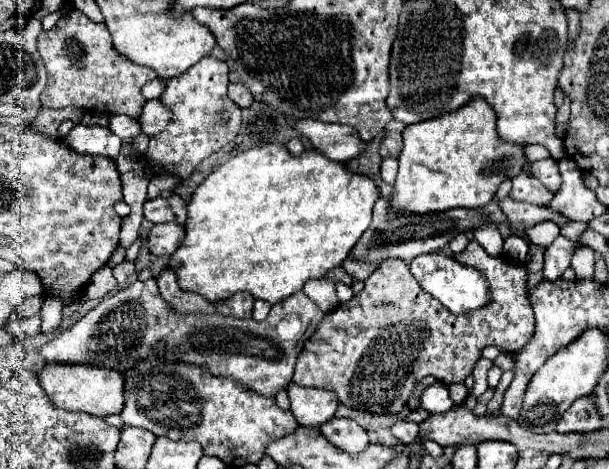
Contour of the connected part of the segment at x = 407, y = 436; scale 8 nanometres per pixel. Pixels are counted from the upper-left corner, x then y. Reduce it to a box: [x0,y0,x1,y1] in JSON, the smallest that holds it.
[390,422,418,444]

